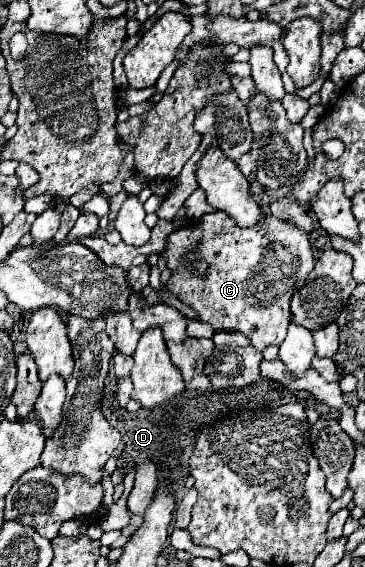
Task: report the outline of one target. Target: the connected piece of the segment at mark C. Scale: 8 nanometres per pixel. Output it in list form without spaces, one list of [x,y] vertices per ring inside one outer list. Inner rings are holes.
[[[215,211],[199,219],[193,219],[193,223],[171,233],[167,249],[173,249],[173,253],[171,251],[163,253],[167,257],[167,267],[171,269],[171,279],[165,285],[165,291],[169,295],[175,295],[181,303],[189,305],[199,315],[201,321],[213,327],[213,331],[243,333],[245,337],[251,339],[251,347],[255,347],[257,351],[263,351],[269,345],[281,345],[281,341],[285,339],[287,327],[291,323],[289,303],[291,303],[293,289],[297,281],[307,277],[307,273],[313,269],[313,263],[315,263],[309,237],[303,231],[271,215],[265,217],[261,227],[241,229],[227,217],[227,213]],[[197,261],[207,263],[205,275],[195,275]]]

